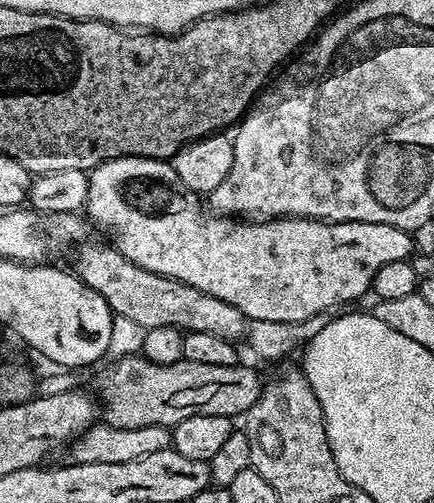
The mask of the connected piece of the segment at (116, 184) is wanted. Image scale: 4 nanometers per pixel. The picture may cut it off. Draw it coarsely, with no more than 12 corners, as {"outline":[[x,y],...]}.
{"outline":[[106,160],[85,216],[248,321],[301,322],[412,255],[405,228],[208,214],[168,161]]}

